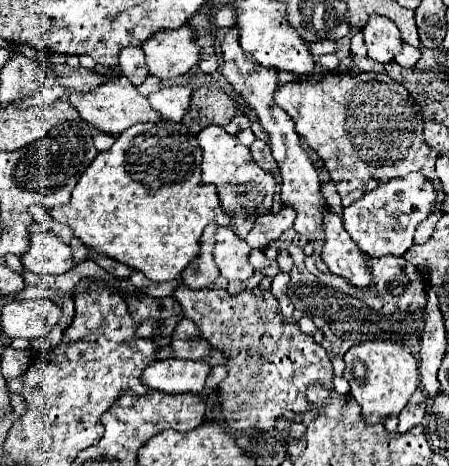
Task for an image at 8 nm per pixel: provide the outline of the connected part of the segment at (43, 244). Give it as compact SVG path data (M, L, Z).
M51 231L33 233L29 251L21 257L21 263L39 275L61 275L73 267L73 249Z

